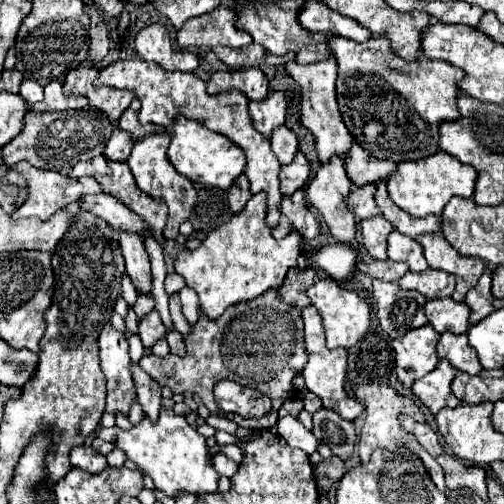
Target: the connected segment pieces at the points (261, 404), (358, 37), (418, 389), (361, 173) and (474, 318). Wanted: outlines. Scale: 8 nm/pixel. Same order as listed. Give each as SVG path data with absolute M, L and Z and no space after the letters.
M218 381L218 385L214 385L214 399L224 413L234 413L240 417L264 417L272 407L264 393L234 381Z
M306 1L304 9L298 15L298 21L314 33L332 33L354 41L368 41L372 37L366 27L358 25L358 21L326 9L326 5L322 5L320 1Z
M440 359L436 369L426 377L420 377L412 385L412 393L436 415L442 407L458 407L458 399L450 391L450 383L456 377L458 369L450 365L450 361Z
M358 143L350 147L350 153L346 157L346 173L352 183L366 185L366 183L378 183L388 179L390 173L394 173L398 163L394 161L382 161L376 157L370 157L366 149L362 149Z
M486 267L478 285L474 289L470 289L464 299L464 303L470 307L470 325L478 323L480 319L484 319L486 315L490 315L494 311L494 305L492 305L494 297L492 297L490 287L492 287L492 269Z

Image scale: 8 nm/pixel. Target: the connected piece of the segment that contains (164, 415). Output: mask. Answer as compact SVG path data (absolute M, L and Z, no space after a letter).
M168 407L160 409L160 417L156 423L144 417L138 425L134 425L128 431L120 427L110 427L102 429L98 437L122 449L128 455L128 459L136 463L142 473L150 475L154 485L170 497L176 491L188 491L198 495L198 493L212 493L218 487L218 473L208 465L206 439L198 435L196 429L188 425L182 415L176 415Z

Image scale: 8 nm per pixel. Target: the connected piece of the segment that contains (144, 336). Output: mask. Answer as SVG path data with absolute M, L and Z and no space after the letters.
M156 309L152 313L148 313L146 317L142 317L142 321L138 321L138 335L140 335L144 347L152 347L158 339L164 337L164 331L166 331L164 323Z

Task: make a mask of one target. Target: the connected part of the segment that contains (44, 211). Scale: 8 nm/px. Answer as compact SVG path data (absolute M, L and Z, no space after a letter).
M26 161L14 165L14 169L22 173L28 187L26 187L24 203L12 213L12 217L50 219L58 209L78 201L80 195L94 193L98 185L92 177L74 181L74 179L66 179L56 171L34 169Z

